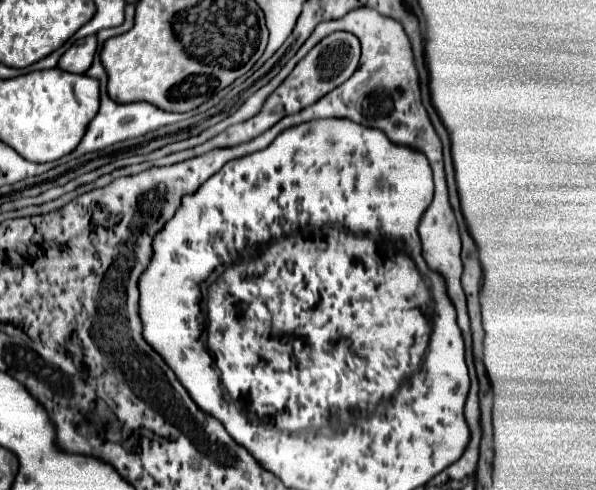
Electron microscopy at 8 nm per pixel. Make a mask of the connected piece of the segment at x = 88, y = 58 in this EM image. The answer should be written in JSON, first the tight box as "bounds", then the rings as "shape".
{"bounds":[59,36,97,74],"shape":[[[87,36],[77,40],[61,58],[59,58],[59,68],[67,72],[79,72],[85,74],[87,68],[93,62],[93,54],[97,50],[97,38]]]}

